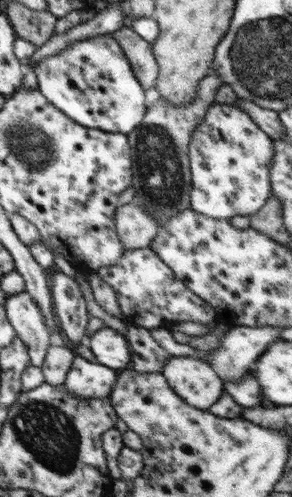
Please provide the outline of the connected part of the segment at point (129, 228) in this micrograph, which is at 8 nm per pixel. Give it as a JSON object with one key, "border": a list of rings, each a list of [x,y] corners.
{"border":[[[129,203],[121,206],[116,213],[117,235],[125,245],[125,251],[137,250],[150,246],[159,233],[159,225],[143,207]]]}

